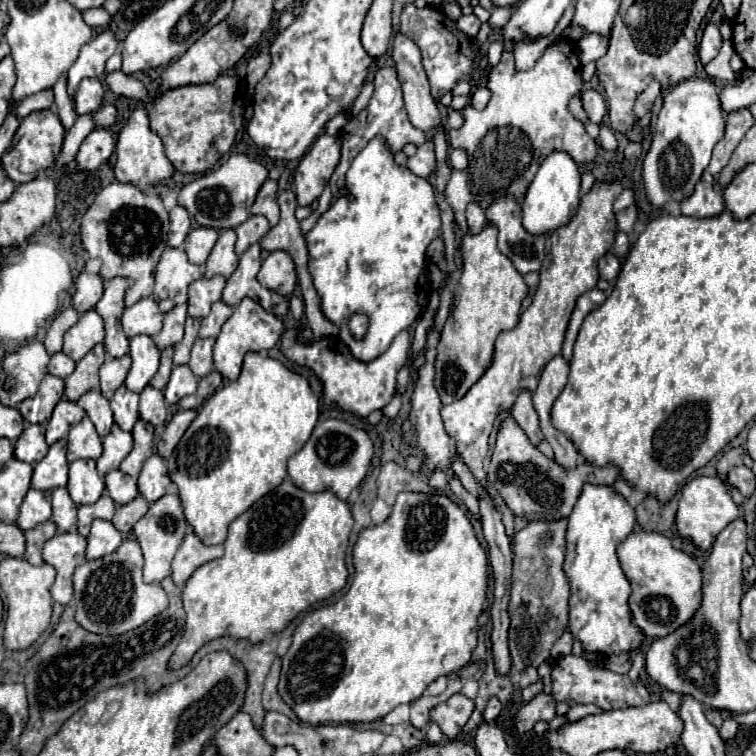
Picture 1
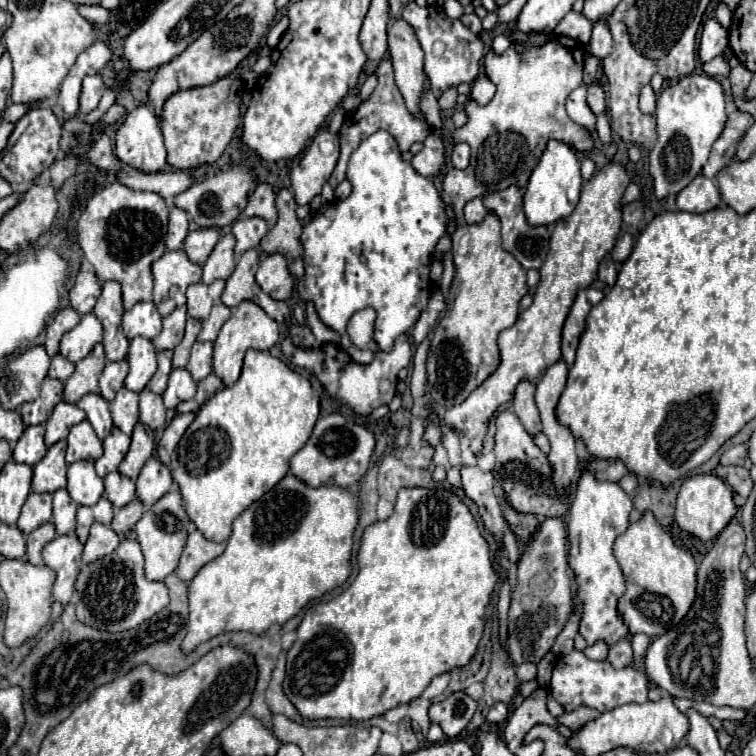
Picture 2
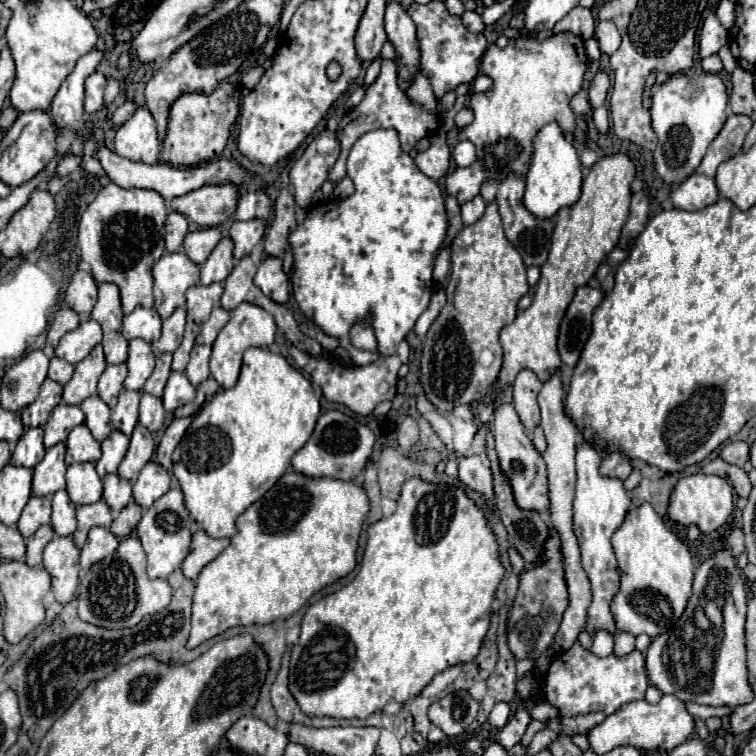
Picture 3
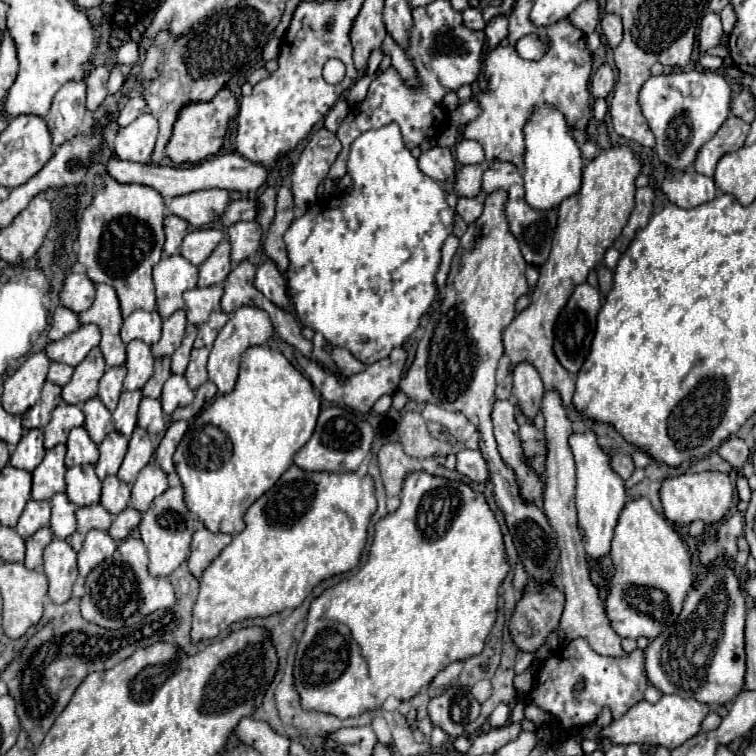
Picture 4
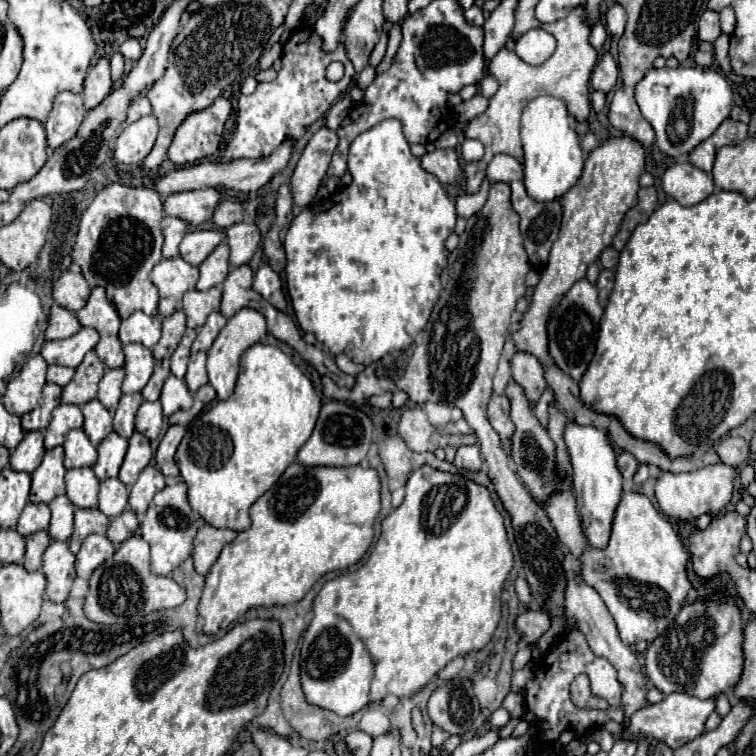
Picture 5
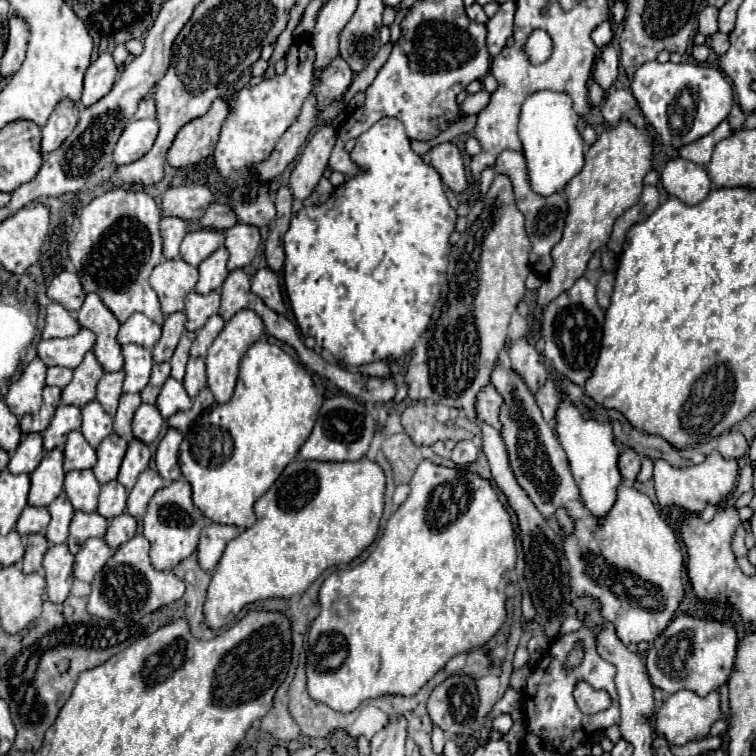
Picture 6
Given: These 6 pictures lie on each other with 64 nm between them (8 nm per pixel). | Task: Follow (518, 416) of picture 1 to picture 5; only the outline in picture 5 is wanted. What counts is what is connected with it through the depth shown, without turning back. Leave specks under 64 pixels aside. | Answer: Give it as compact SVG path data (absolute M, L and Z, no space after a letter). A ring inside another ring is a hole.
M516 350L512 356L512 374L514 374L514 380L524 388L530 402L536 404L540 394L546 388L544 368L542 368L540 360L536 356L532 356L530 352Z

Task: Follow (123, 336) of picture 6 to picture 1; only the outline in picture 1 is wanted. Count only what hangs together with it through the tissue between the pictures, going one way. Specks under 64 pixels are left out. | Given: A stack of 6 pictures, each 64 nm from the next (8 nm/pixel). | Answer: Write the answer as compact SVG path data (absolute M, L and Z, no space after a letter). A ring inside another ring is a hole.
M142 298L134 306L126 308L122 314L122 328L128 338L138 334L156 336L162 328L162 312L158 310L154 298Z

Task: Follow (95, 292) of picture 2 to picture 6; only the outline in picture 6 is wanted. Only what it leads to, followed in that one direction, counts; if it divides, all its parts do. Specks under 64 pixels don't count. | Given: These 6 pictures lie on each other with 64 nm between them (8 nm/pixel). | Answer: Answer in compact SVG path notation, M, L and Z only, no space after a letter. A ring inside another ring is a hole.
M62 270L62 272L50 282L46 294L48 294L50 300L62 304L62 306L64 306L66 310L70 310L70 312L76 312L76 310L82 306L84 298L86 298L86 292L84 292L84 288L82 288L78 276L76 276L74 272L66 272L66 270Z

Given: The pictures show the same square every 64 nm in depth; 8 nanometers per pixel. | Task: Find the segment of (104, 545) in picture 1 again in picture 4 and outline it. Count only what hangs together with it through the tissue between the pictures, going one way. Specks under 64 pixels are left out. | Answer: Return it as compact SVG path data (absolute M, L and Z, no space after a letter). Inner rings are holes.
M92 530L88 532L82 550L78 552L78 572L82 578L88 576L88 572L98 566L104 558L112 556L116 550L116 542L110 538L108 532Z

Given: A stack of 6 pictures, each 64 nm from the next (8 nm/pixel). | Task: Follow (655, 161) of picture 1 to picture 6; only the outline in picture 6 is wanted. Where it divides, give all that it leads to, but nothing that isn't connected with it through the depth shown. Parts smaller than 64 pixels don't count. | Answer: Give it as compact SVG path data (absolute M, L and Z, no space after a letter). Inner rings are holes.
M644 62L630 80L630 90L638 100L644 118L654 126L660 140L672 148L682 148L716 128L734 104L732 84L718 68L704 64L660 64Z

